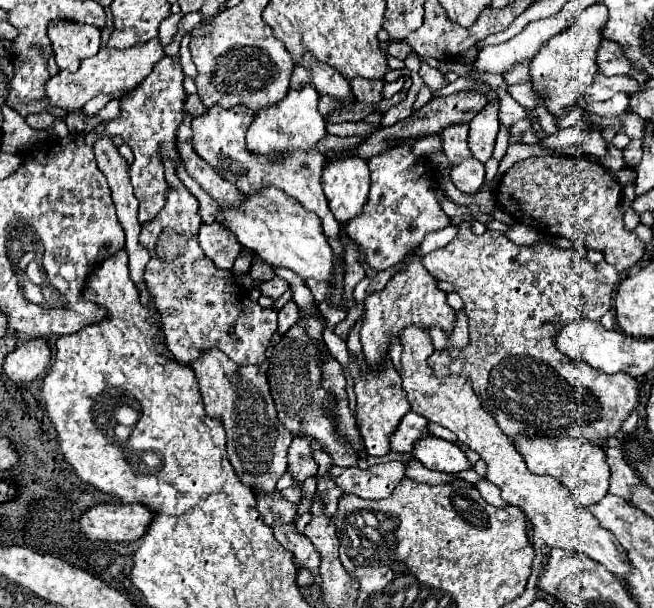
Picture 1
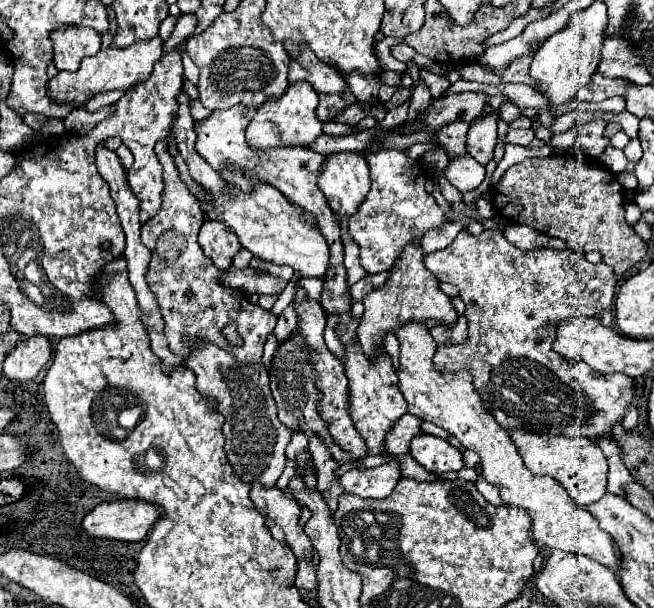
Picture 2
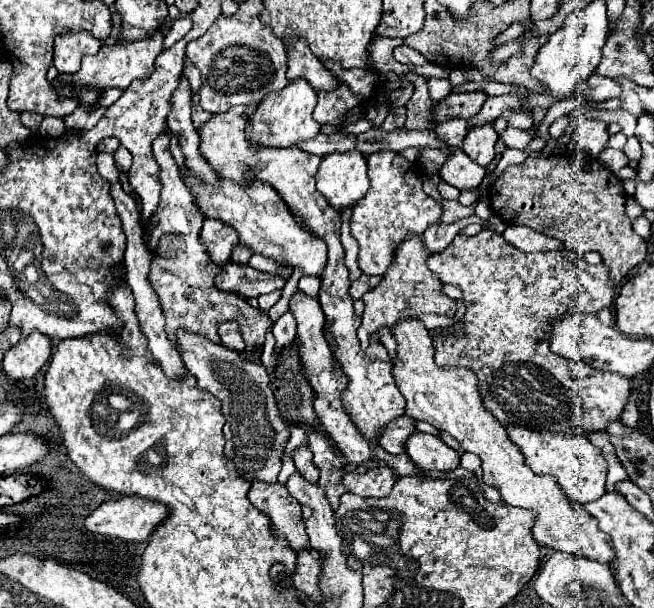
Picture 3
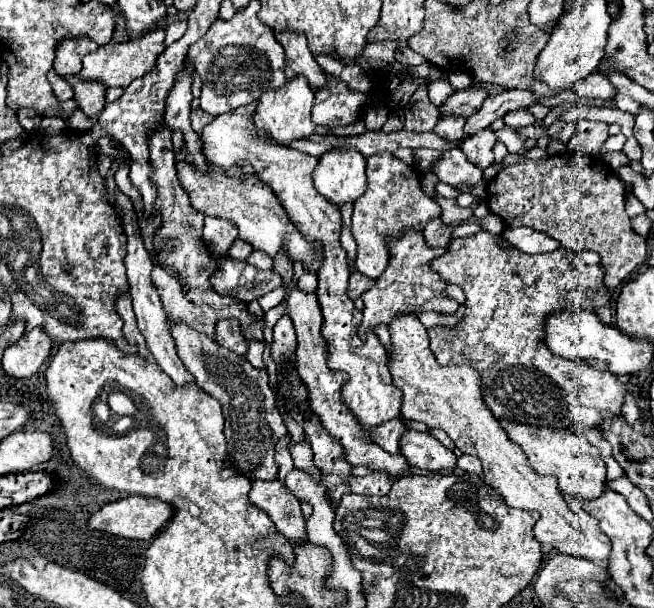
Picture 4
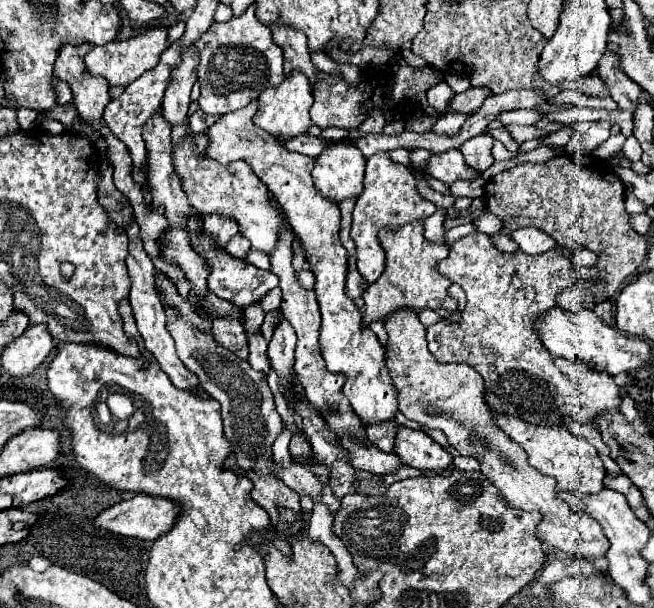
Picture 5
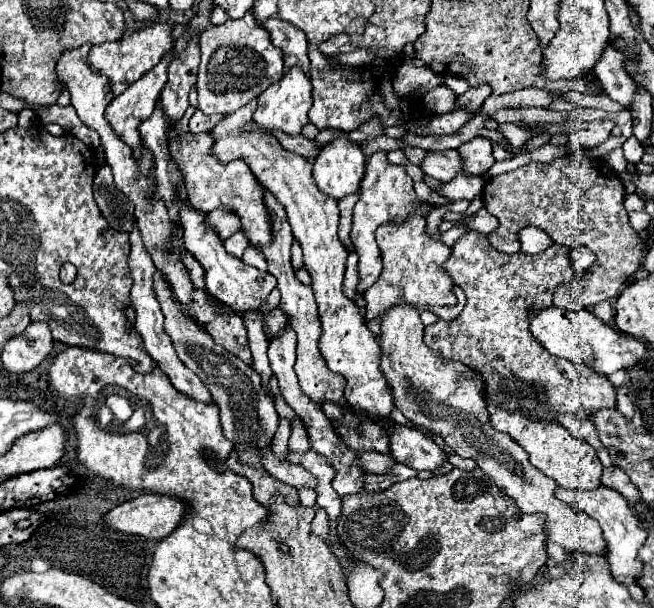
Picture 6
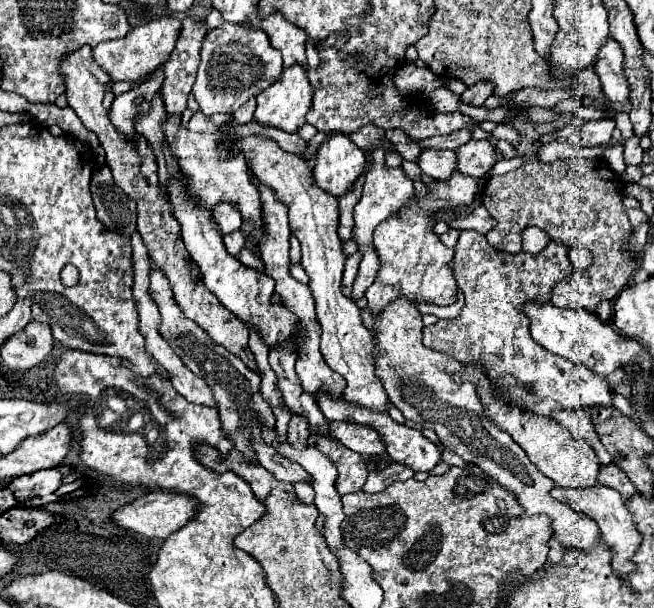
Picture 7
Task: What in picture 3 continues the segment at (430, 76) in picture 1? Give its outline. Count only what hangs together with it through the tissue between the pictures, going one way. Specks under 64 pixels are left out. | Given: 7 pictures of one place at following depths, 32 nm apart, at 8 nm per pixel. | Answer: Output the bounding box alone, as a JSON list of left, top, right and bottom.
[426,78,450,102]

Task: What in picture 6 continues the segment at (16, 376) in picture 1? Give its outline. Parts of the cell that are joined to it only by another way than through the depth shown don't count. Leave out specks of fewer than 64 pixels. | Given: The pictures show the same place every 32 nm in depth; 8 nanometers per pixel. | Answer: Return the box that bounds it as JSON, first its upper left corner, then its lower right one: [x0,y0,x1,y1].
[2,322,54,374]

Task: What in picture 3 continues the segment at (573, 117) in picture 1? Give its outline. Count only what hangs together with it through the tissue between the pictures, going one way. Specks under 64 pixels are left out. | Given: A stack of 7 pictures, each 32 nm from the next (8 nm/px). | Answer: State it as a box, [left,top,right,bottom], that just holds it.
[549,116,572,139]

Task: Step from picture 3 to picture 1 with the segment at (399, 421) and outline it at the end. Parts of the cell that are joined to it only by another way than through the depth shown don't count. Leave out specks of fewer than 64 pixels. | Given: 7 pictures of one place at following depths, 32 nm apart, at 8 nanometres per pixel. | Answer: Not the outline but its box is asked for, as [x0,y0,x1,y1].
[390,412,432,452]

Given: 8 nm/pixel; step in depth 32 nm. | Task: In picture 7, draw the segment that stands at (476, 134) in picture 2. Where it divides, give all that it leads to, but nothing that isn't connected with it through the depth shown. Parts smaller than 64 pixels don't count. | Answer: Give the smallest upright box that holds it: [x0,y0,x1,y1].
[458,140,496,178]

